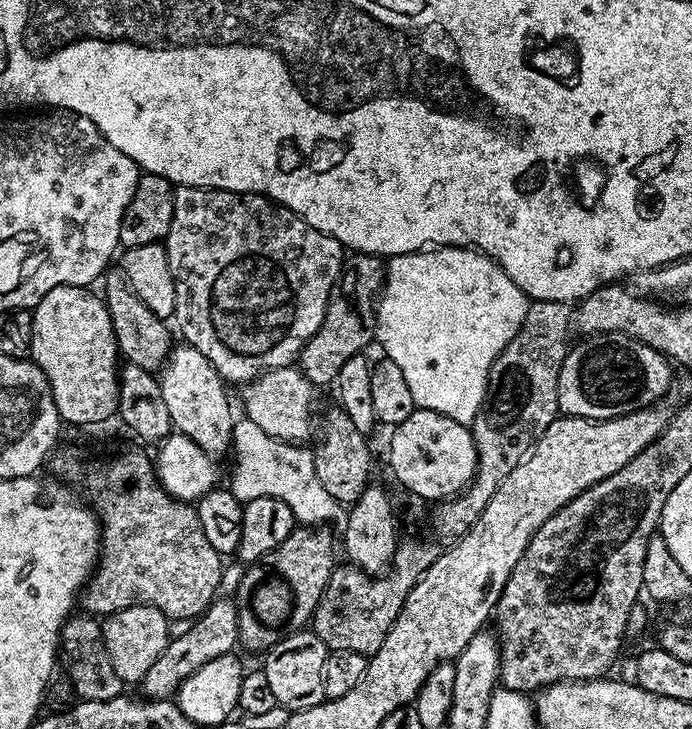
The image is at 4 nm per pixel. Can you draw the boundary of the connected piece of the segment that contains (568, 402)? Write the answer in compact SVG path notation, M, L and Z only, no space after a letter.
M601 332L594 336L584 336L581 339L581 344L573 343L569 347L566 358L562 362L562 370L558 374L558 406L560 412L565 416L581 416L587 420L609 420L610 418L618 418L619 416L625 416L631 412L637 412L643 408L650 408L653 404L663 401L664 396L673 387L672 384L672 368L673 365L662 355L661 352L655 352L650 346L646 346L641 340L635 340L629 336L624 336L620 332Z

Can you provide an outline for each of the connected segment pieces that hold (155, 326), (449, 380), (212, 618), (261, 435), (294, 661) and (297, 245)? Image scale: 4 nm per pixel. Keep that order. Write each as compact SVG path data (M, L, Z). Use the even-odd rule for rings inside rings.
M105 271L102 277L102 285L104 284L102 299L104 305L108 308L110 320L114 326L116 347L119 348L121 357L127 363L142 366L142 370L153 374L159 373L174 347L173 329L169 327L165 320L158 318L158 314L154 314L154 310L150 310L150 306L146 306L146 302L137 298L123 271L112 271Z
M432 246L423 252L411 252L405 256L393 256L387 261L384 273L384 286L378 297L376 305L376 331L375 339L380 340L384 347L383 355L393 360L395 366L402 370L402 378L405 379L407 388L407 399L416 408L434 410L438 414L446 414L446 418L454 418L454 422L471 425L472 420L480 413L480 407L484 404L484 397L488 395L488 371L492 368L492 363L502 354L502 350L518 334L522 322L528 313L529 297L506 273L495 264L489 256L476 251L474 248L454 248L451 246Z
M217 598L208 605L205 612L201 612L192 621L190 630L181 636L172 636L168 641L166 650L158 654L156 661L150 665L150 670L146 670L146 678L142 678L138 685L139 691L150 700L167 700L175 697L177 689L206 662L214 662L214 658L222 658L233 651L232 647L237 647L240 638L238 630L238 614L236 605L231 599Z
M240 418L232 426L231 451L236 452L236 469L232 472L232 484L230 483L234 498L241 502L254 498L282 498L282 502L290 506L296 523L300 526L316 526L324 522L320 520L341 519L342 505L330 498L322 482L318 482L309 449L304 449L304 446L296 442L274 438L254 421Z
M311 630L292 632L284 636L277 644L263 653L262 670L270 681L270 690L274 693L277 705L288 712L310 710L310 706L323 704L322 666L326 666L326 658L330 649L322 638L318 638Z
M186 186L186 187L185 187L185 188L182 188L182 187L177 187L177 188L176 188L176 189L175 189L175 191L174 191L174 218L173 218L173 219L172 219L172 221L171 221L171 222L170 222L170 230L169 230L169 231L168 231L168 234L167 234L167 236L165 236L165 237L164 237L164 239L163 239L163 241L162 241L162 243L163 243L163 245L164 245L164 249L165 249L165 250L166 250L166 258L170 258L170 274L171 274L171 275L172 275L172 277L173 277L173 278L174 278L174 294L175 294L175 295L176 295L176 315L175 315L175 317L174 317L174 324L175 324L175 327L176 327L176 328L177 328L177 329L178 329L178 332L179 332L179 328L178 328L178 327L180 327L180 332L181 332L181 334L182 334L182 335L184 335L184 336L181 336L181 337L182 337L182 340L183 340L183 343L186 343L186 344L188 344L188 345L190 345L190 346L191 346L191 348L196 348L196 349L197 349L197 350L198 350L198 351L199 351L199 352L200 352L200 353L201 353L201 354L202 354L202 355L204 355L204 357L206 357L206 358L207 358L207 360L209 360L209 361L210 361L210 362L211 362L211 363L212 363L212 364L213 364L213 366L215 366L215 367L216 367L216 372L217 372L217 373L218 373L218 375L220 375L220 379L221 379L221 380L223 380L223 381L225 381L225 382L227 382L227 383L228 383L228 384L229 384L229 385L232 385L232 384L237 384L237 386L243 386L243 385L245 385L245 384L248 384L248 383L250 383L250 381L251 381L251 380L257 380L257 378L259 378L259 377L260 377L260 376L263 376L263 375L264 375L264 373L265 373L265 372L267 372L267 371L268 371L268 369L269 369L269 368L286 368L286 367L289 367L289 366L292 366L292 365L295 365L295 364L296 364L296 363L297 363L297 361L299 361L299 358L300 358L300 351L301 351L301 350L302 350L302 346L306 346L306 342L310 342L310 338L314 338L314 334L315 334L315 333L316 333L316 331L317 331L317 330L318 330L318 326L322 326L322 318L323 318L323 317L324 317L324 315L325 315L325 314L326 314L326 306L327 306L327 305L328 305L328 299L329 299L329 298L330 298L330 290L331 290L331 289L332 289L332 287L333 287L333 286L334 286L334 282L335 282L335 281L336 281L336 280L337 280L337 279L338 279L338 277L340 277L340 274L341 274L341 271L342 271L342 269L343 269L343 266L344 266L344 261L345 261L345 259L346 259L346 249L345 249L345 247L344 247L344 245L343 245L343 244L340 244L340 243L338 243L338 241L337 241L337 240L336 240L336 239L335 239L335 238L333 238L333 237L332 237L332 236L331 236L331 235L330 235L330 234L326 234L326 233L325 233L325 232L323 232L323 231L322 231L322 230L314 230L314 226L310 226L310 222L306 222L306 221L305 221L305 220L304 220L304 219L302 219L302 218L301 218L301 216L299 216L299 215L298 215L298 214L294 214L294 210L290 210L290 209L289 209L289 208L287 208L287 207L286 207L286 206L282 206L282 205L281 205L281 204L278 204L278 203L276 203L276 201L274 201L274 200L270 200L270 199L268 199L268 197L267 197L267 196L261 196L261 195L260 195L260 193L258 193L258 192L231 192L231 191L230 191L230 190L218 190L218 189L217 189L217 188L195 188L195 187L194 187L194 186Z

